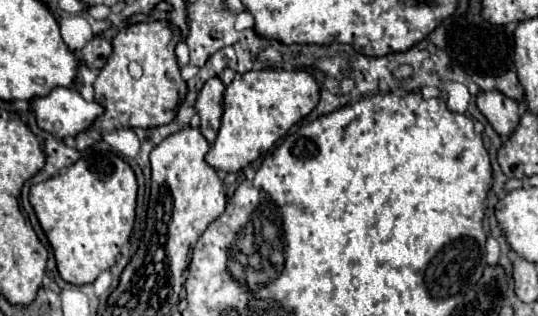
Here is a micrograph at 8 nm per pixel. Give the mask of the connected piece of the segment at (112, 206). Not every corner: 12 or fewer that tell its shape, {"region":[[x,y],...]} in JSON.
{"region":[[115,152],[31,186],[65,282],[113,268],[137,180]]}

